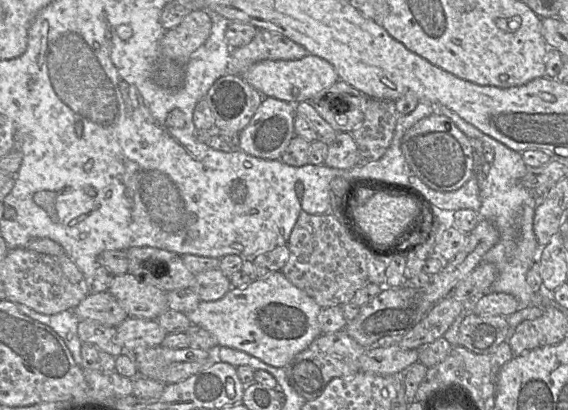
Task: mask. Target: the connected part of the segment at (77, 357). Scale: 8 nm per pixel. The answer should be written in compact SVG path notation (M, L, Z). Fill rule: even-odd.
M16 304L18 309L32 319L51 327L64 341L75 362L82 365L81 347L83 342L78 335L80 319L74 310L66 310L54 315L38 313L23 304Z

